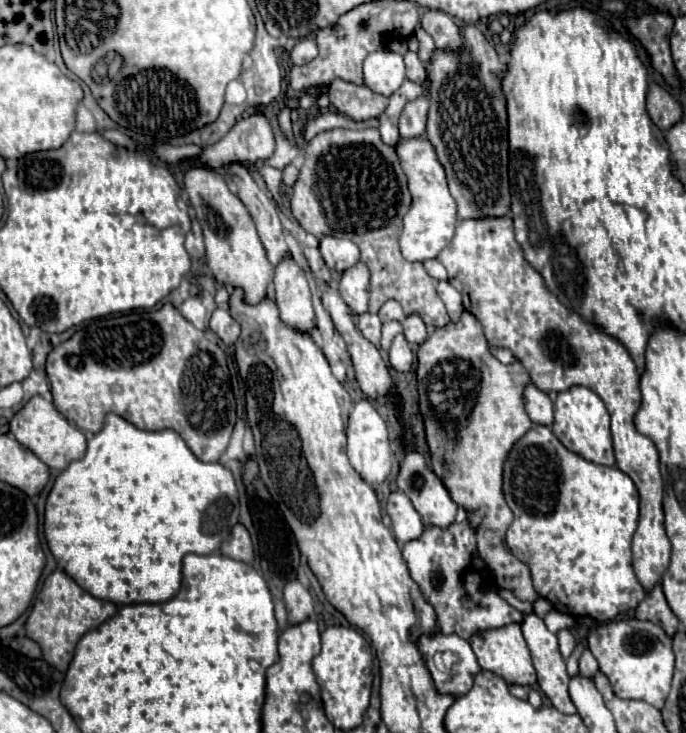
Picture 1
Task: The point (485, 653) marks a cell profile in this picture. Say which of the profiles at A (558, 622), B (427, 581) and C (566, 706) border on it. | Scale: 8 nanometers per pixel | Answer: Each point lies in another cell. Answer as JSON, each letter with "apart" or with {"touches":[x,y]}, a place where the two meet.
{"A":"apart","B":{"touches":[494,628]},"C":{"touches":[530,653]}}

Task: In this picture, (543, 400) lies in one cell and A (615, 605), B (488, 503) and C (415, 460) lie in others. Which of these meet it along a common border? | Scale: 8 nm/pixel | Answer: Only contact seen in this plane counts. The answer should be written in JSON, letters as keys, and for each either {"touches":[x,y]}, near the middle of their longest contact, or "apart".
{"A":{"touches":[542,424]},"B":{"touches":[523,403]},"C":"apart"}

